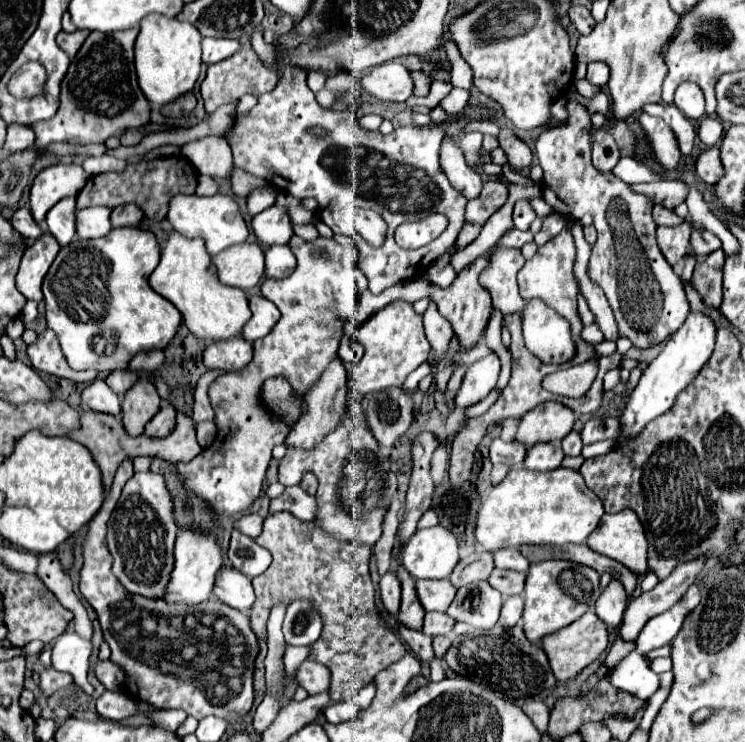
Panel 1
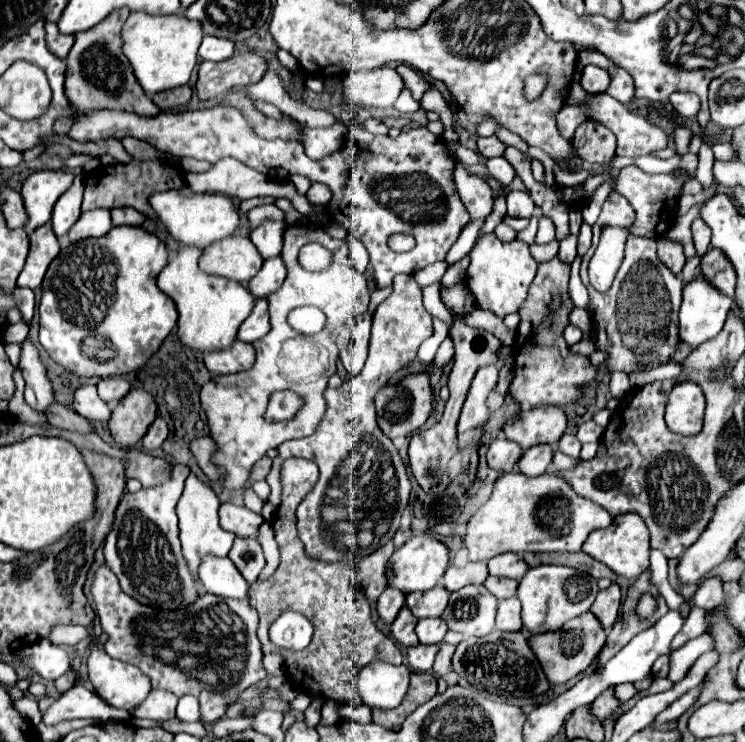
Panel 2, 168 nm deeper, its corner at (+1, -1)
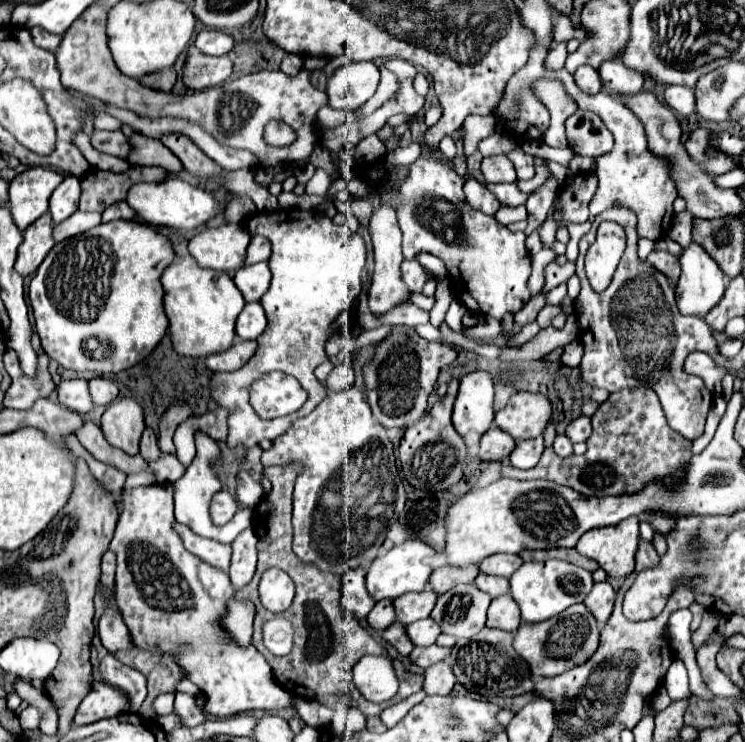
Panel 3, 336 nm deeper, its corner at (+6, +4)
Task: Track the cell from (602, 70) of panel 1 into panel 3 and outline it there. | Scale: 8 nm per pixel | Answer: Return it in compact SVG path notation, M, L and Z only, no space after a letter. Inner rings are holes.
M583 65L575 71L575 83L579 85L581 91L589 93L589 95L595 95L601 91L601 79L599 79L599 73L589 67L589 65Z

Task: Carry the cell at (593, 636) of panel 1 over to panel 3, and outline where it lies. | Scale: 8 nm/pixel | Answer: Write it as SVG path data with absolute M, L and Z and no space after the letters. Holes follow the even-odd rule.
M583 603L567 607L561 615L541 623L521 623L513 639L513 649L527 661L531 675L535 677L555 677L585 663L595 653L597 645L599 645L597 621Z

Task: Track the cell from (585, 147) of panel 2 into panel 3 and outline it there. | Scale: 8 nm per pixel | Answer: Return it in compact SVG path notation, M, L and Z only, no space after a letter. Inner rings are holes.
M583 109L575 111L567 119L567 139L569 147L577 155L587 155L587 157L603 155L613 147L611 131L601 123L597 115Z

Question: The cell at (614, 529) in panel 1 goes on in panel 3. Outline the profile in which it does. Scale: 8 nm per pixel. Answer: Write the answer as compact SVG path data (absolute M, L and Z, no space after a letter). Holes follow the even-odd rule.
M629 517L613 527L597 527L597 531L587 531L581 535L575 549L585 557L595 559L609 577L625 579L633 573L637 543L639 519Z

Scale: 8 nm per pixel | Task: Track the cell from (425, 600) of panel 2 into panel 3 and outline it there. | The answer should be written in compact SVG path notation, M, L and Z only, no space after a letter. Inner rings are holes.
M429 587L419 593L401 595L401 599L393 601L397 621L401 621L403 625L409 625L409 623L429 617L429 611L433 609L435 601L437 601L437 593L433 593Z

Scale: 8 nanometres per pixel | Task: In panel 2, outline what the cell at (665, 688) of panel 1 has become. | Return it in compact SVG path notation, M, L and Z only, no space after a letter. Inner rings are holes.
M702 634L694 640L690 640L686 646L682 646L680 650L672 652L670 654L670 674L668 674L668 680L672 682L680 682L688 670L692 668L692 664L708 650L712 650L714 646L714 640L710 638L710 634Z

